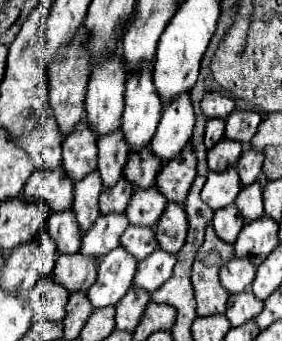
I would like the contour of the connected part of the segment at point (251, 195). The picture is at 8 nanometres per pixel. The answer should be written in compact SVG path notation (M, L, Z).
M258 182L246 186L240 190L238 198L236 198L236 208L240 210L242 218L252 222L252 220L258 220L264 216L264 208L262 208L262 188Z

